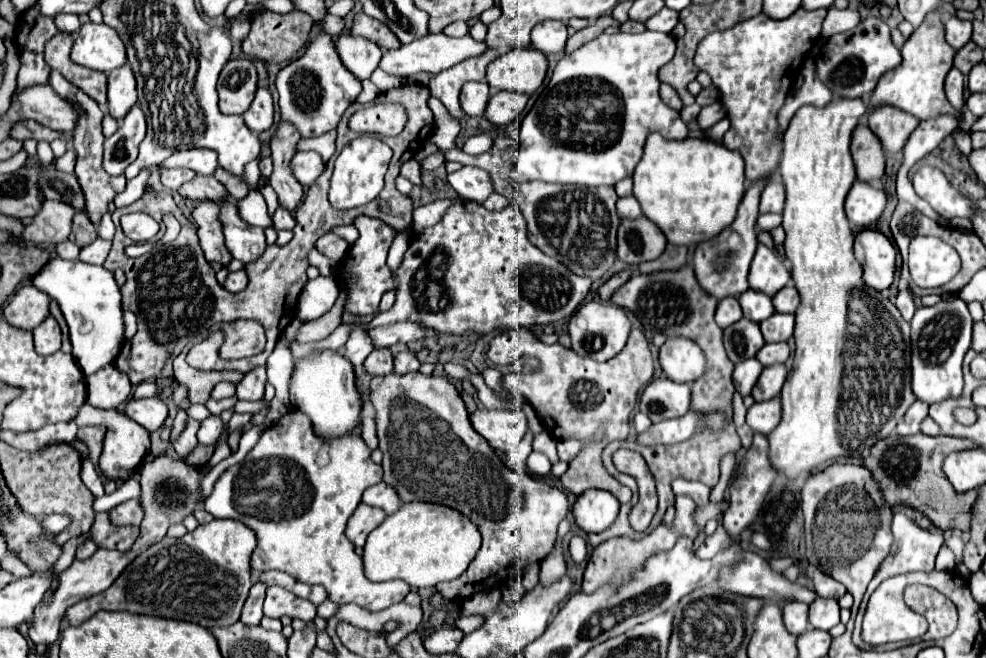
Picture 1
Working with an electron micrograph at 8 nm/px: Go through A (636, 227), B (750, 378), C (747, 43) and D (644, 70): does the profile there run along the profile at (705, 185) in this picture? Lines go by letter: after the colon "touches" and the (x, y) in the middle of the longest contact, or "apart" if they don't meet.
A: touches (657, 226)
B: apart
C: touches (741, 158)
D: touches (645, 141)

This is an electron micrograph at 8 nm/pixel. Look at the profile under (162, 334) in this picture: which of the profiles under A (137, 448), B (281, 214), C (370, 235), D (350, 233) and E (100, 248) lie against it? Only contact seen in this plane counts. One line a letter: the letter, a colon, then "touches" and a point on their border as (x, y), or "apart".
A: apart
B: touches (294, 220)
C: touches (378, 219)
D: touches (342, 225)
E: touches (108, 253)

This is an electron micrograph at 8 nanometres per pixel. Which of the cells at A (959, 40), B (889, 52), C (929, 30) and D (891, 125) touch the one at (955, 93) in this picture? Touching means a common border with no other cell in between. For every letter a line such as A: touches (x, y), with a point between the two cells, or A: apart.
A: apart
B: apart
C: touches (946, 94)
D: apart

